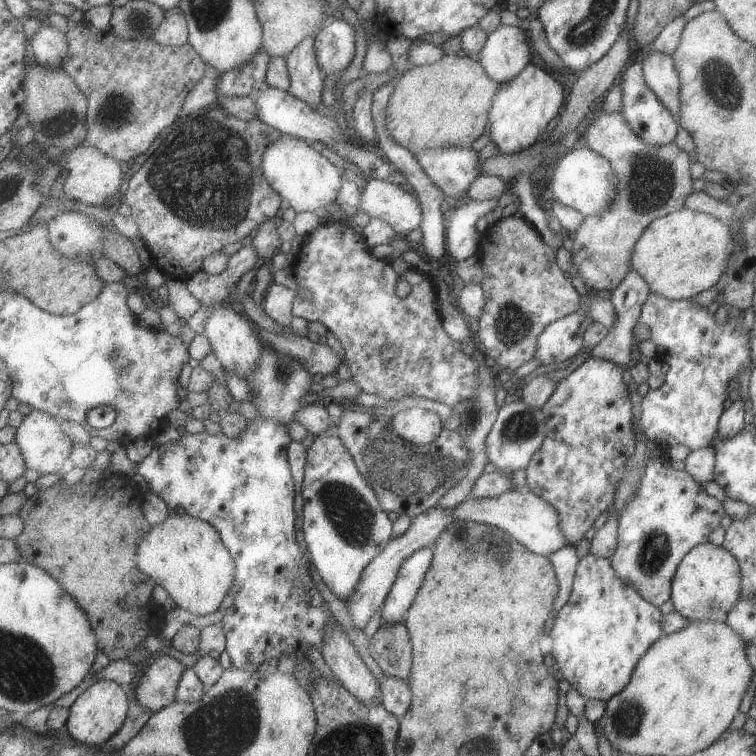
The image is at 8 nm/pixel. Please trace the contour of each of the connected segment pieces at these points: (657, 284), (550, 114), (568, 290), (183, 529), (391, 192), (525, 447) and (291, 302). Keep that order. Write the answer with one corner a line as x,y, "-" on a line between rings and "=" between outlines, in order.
682,209
653,220
638,238
630,266
648,283
652,293
670,300
693,299
720,280
735,251
728,225
710,214
=
531,63
514,80
499,85
488,115
488,130
500,154
516,154
534,146
544,134
548,122
563,109
564,91
546,70
=
514,215
501,217
482,235
480,252
484,278
480,285
486,296
486,306
479,318
479,329
475,335
480,342
480,349
493,367
512,373
535,357
538,337
551,322
580,311
580,294
572,285
569,274
558,267
557,252
544,242
530,221
=
171,511
167,521
153,526
154,530
144,538
138,554
138,563
140,568
152,576
158,584
167,589
167,592
173,597
173,600
184,610
205,616
218,612
220,606
224,604
226,597
232,592
236,585
236,572
238,572
238,562
232,554
232,550
224,542
220,530
211,522
194,518
189,514
178,516
=
370,179
363,190
362,210
371,219
391,222
398,235
406,236
423,222
423,207
407,187
382,179
=
522,399
500,407
490,434
486,436
486,456
494,466
505,474
517,470
526,470
534,453
542,446
546,438
546,417
541,408
532,408
524,404
=
274,282
265,296
267,299
263,307
268,314
291,332
292,320
296,316
294,307
298,294
290,288

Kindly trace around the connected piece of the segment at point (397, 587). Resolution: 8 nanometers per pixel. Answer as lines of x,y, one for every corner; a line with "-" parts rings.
426,547
412,554
402,566
400,566
399,577
396,578
392,592
387,598
387,603
382,610
383,623
396,624
403,620
407,610
411,608
412,602
423,586
424,577
431,568
432,559
435,557
434,548

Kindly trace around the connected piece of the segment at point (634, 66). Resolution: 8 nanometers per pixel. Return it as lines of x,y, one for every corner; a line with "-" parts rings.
630,62
622,77
618,80
618,84
622,87
622,109
620,114
628,122
632,132
642,142
652,146
674,143
674,138
676,138
676,134
680,130
679,123
648,86
644,78
642,64
640,62

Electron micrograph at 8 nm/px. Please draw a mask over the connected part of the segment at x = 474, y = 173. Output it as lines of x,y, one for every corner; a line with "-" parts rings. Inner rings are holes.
431,148
415,156
424,172
452,204
468,199
468,188
482,176
478,153
473,148

